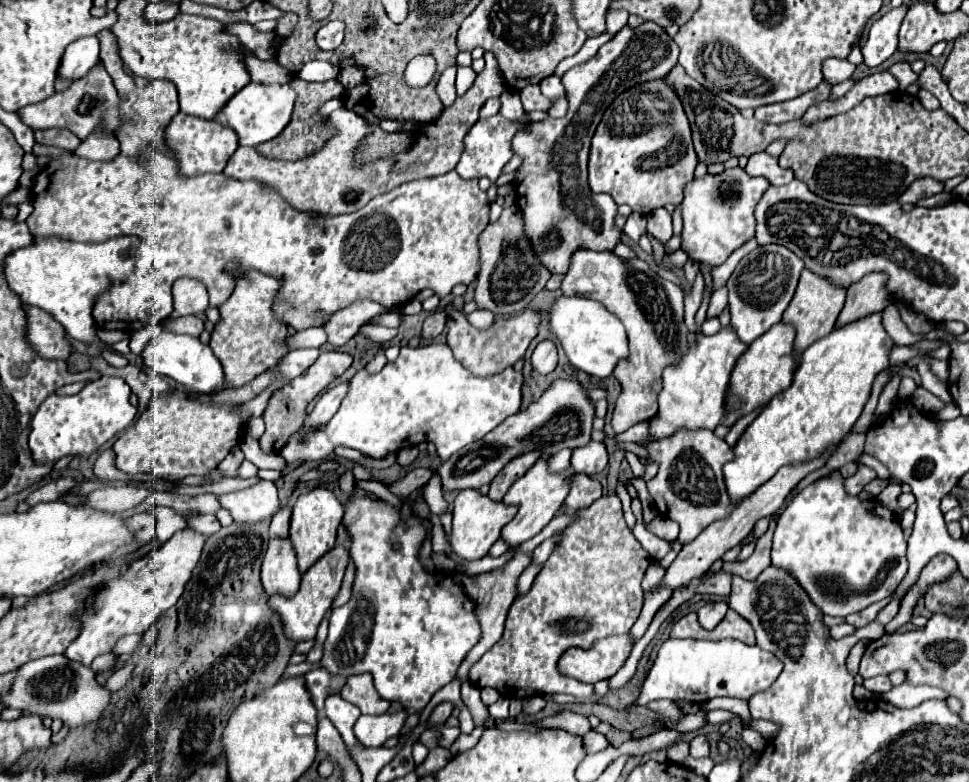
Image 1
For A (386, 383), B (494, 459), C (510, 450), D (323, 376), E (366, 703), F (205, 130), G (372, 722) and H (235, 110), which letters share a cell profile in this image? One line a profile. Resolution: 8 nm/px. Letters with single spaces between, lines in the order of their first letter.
A
B C
D
E
F
G
H

